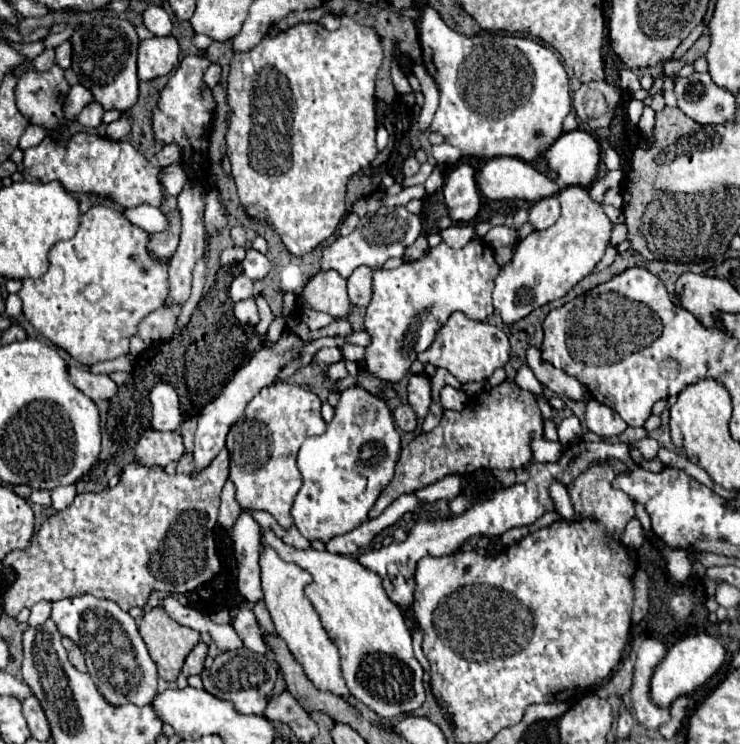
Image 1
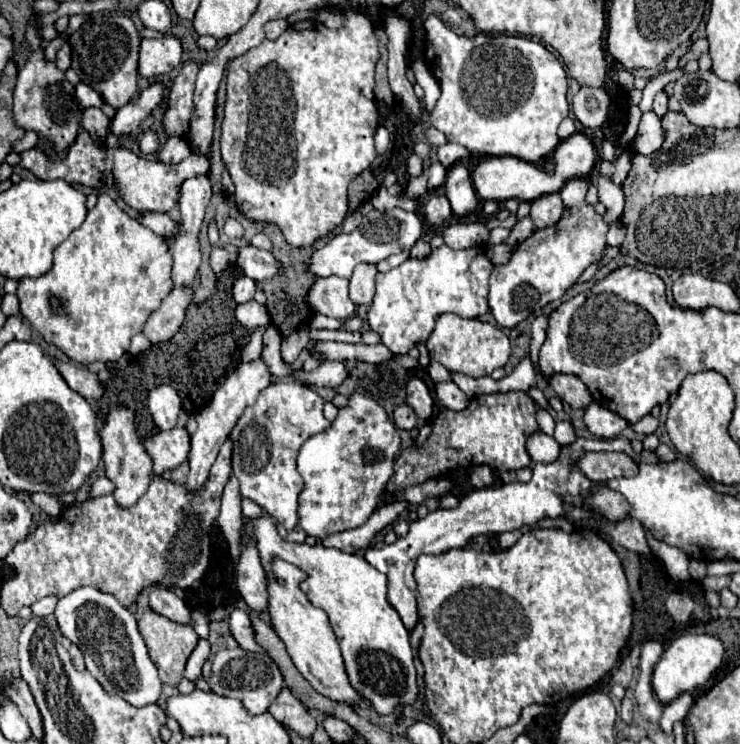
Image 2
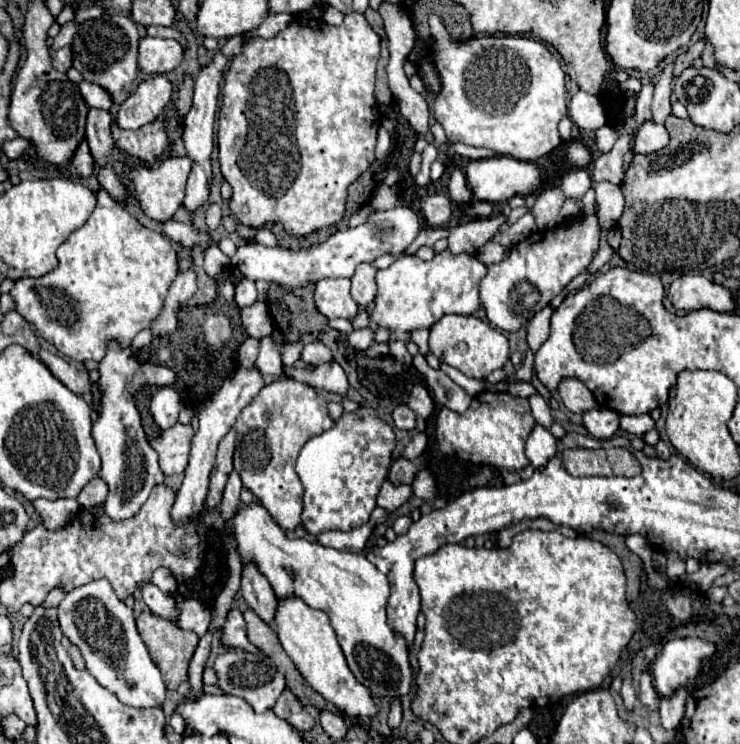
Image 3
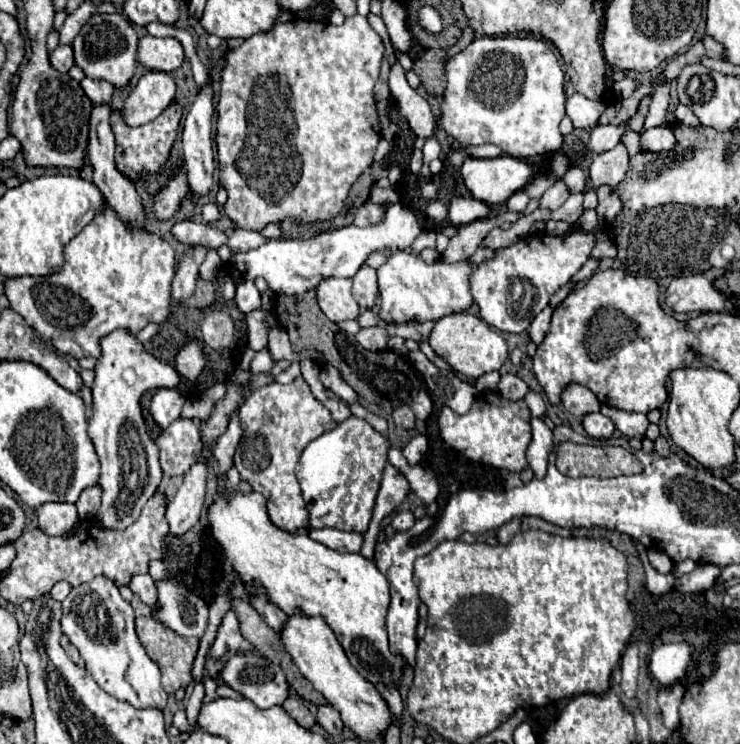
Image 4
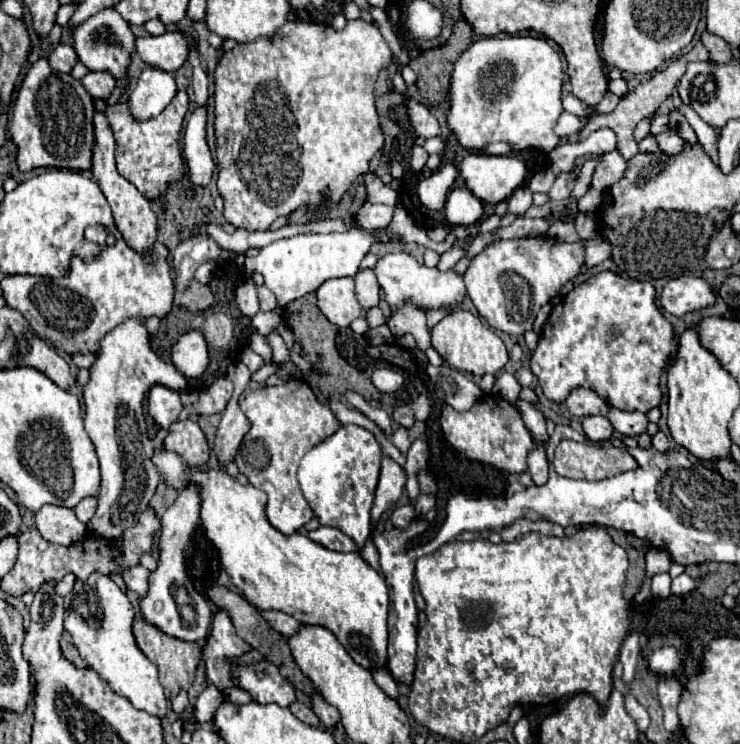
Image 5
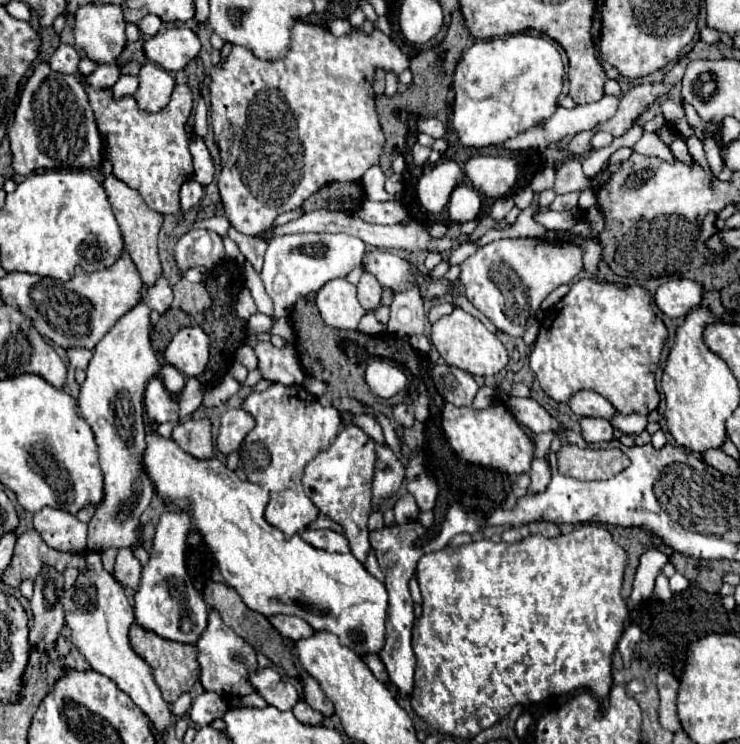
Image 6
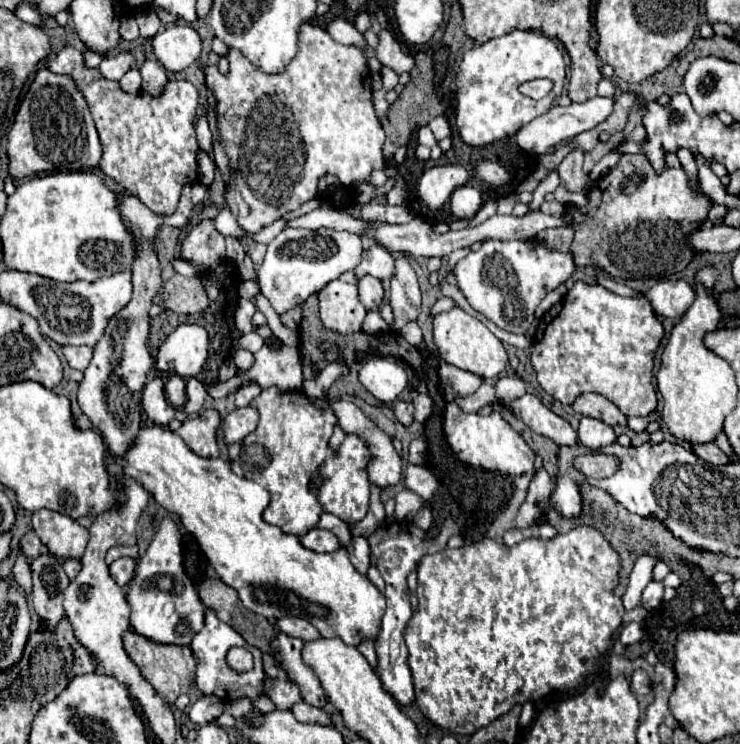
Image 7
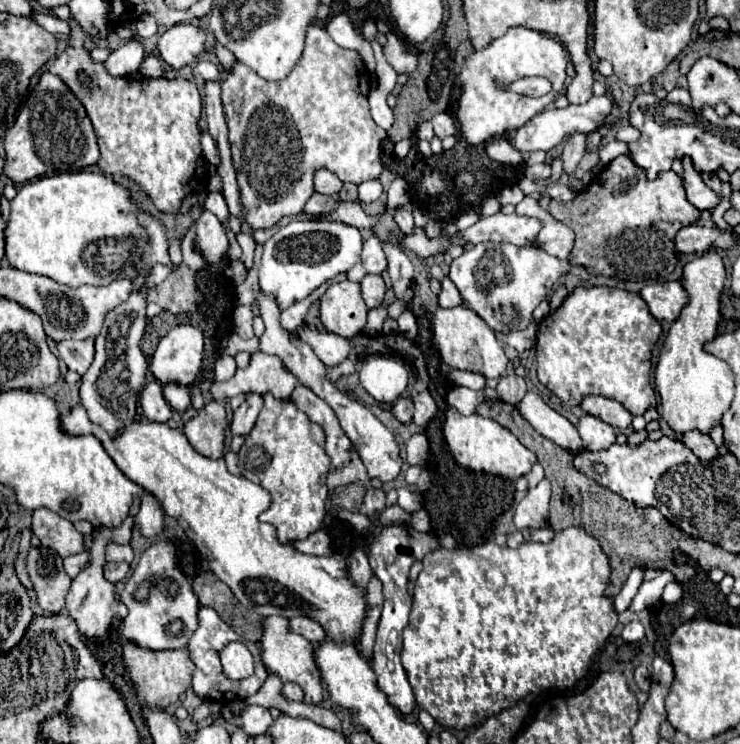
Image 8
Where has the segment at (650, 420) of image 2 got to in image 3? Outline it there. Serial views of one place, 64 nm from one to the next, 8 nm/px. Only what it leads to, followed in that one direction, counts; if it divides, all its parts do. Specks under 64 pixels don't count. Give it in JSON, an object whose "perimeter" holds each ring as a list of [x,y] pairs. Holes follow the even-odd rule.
{"perimeter":[[[622,414],[622,416],[620,416],[620,428],[626,430],[628,434],[642,436],[642,434],[646,434],[650,428],[654,428],[654,420],[650,418],[650,414],[640,414],[640,416]]]}

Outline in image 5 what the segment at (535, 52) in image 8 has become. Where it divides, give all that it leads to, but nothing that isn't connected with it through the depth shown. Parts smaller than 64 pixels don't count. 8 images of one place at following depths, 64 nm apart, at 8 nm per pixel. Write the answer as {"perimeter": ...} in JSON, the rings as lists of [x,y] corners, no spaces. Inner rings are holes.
{"perimeter":[[[480,38],[454,66],[448,126],[458,142],[470,150],[482,150],[492,142],[508,142],[514,150],[542,148],[550,152],[560,140],[552,128],[562,114],[562,78],[560,54],[544,38]]]}

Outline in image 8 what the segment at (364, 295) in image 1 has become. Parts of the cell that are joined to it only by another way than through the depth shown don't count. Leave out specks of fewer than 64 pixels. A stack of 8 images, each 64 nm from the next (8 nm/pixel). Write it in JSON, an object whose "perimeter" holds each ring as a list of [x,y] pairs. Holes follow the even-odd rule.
{"perimeter":[[[368,274],[362,278],[360,286],[362,286],[362,296],[364,296],[364,302],[368,308],[376,308],[382,304],[384,294],[386,294],[386,284],[384,284],[382,276]]]}

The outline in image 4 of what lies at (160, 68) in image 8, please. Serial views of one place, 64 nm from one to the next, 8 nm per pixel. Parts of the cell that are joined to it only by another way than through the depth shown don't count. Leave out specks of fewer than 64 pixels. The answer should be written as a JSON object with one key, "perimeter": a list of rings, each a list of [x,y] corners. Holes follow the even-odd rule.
{"perimeter":[[[148,70],[130,92],[122,116],[128,126],[142,126],[152,122],[174,100],[176,84],[170,74]]]}

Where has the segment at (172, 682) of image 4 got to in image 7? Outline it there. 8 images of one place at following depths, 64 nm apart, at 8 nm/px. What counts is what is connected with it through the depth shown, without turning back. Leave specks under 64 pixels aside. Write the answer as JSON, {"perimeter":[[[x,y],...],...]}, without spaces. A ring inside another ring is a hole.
{"perimeter":[[[128,630],[122,640],[124,640],[126,654],[132,658],[132,662],[136,662],[136,666],[140,666],[140,674],[144,674],[144,680],[148,680],[154,686],[156,694],[160,694],[168,706],[174,704],[180,694],[188,694],[190,692],[190,688],[194,684],[196,660],[194,660],[194,656],[192,656],[188,646],[154,644],[154,642],[134,634],[132,630]]]}

